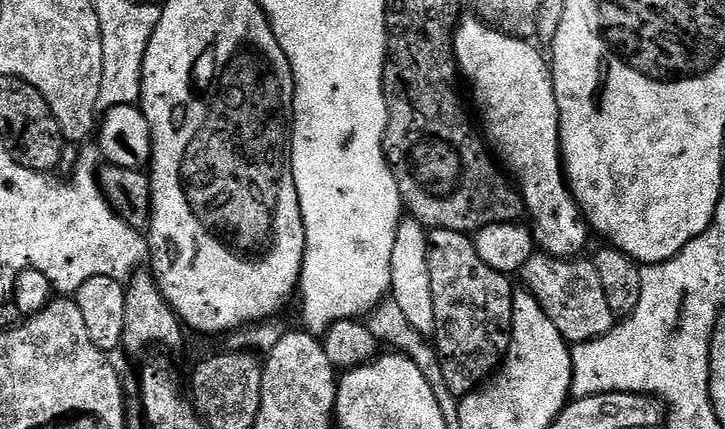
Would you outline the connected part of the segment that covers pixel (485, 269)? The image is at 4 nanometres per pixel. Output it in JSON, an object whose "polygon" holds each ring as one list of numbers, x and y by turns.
{"polygon":[[441,228,428,232,428,269,434,298,434,341,436,352,440,355,440,376,456,398,470,396,503,365,504,357,508,355,512,341,512,280,482,262,469,233]]}

